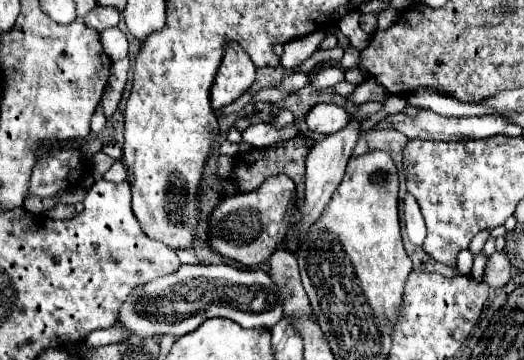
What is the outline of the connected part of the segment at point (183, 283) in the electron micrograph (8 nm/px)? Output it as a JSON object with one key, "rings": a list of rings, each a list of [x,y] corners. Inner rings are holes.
{"rings":[[[181,265],[177,273],[159,277],[139,287],[121,307],[119,323],[131,329],[139,337],[161,337],[161,335],[187,335],[211,317],[227,317],[237,321],[241,327],[265,327],[271,329],[283,319],[283,303],[279,301],[279,289],[271,275],[261,269],[235,269],[231,265]]]}

